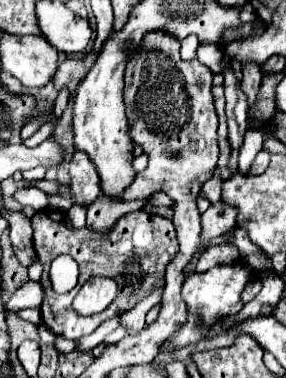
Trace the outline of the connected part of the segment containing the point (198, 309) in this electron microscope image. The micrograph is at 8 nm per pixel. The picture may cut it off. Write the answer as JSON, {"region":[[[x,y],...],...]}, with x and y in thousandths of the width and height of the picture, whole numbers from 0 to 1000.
{"region":[[[815,693],[815,698],[752,704],[710,725],[689,725],[689,735],[654,735],[640,751],[640,788],[661,810],[661,852],[626,873],[626,884],[598,905],[584,905],[570,915],[570,931],[633,921],[654,910],[682,910],[689,899],[703,899],[703,873],[689,862],[696,852],[710,862],[731,862],[773,831],[829,831],[843,820],[843,772],[857,762],[857,751],[878,741],[878,730],[885,730],[885,709],[864,693],[857,693],[857,704],[843,693]]]}

